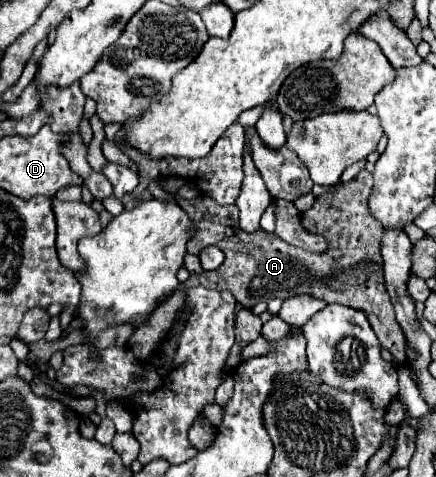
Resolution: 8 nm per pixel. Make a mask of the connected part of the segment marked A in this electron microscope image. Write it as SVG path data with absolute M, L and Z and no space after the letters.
M362 169L352 181L348 183L338 183L334 185L334 189L330 193L324 193L320 197L316 197L312 209L308 209L302 215L302 225L304 229L322 235L328 243L330 249L326 253L308 253L302 249L296 249L288 243L284 243L276 233L266 233L266 231L256 231L256 233L246 233L238 231L236 235L232 235L232 239L224 239L218 243L218 249L222 249L224 253L224 263L208 273L202 273L196 277L196 283L208 287L208 289L220 289L220 291L230 291L240 305L244 307L254 307L258 301L270 301L274 297L278 299L288 299L294 295L310 295L316 299L322 299L326 303L338 303L338 305L346 305L358 311L364 311L372 317L378 317L384 313L384 321L370 321L372 329L376 331L376 337L380 339L380 345L384 349L388 349L394 355L394 363L396 365L404 365L406 363L406 355L404 355L404 333L400 329L400 325L396 323L394 317L394 307L392 301L388 299L386 293L386 285L384 285L384 275L382 275L382 255L380 255L380 239L384 235L384 227L380 227L380 223L372 217L372 213L368 211L368 195L372 191L374 179L372 175Z

